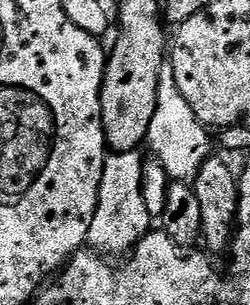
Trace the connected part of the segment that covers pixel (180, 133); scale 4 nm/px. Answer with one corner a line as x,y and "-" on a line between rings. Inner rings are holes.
165,62
158,74
157,106
154,109
153,118
150,121
146,143
148,146
151,146
151,152
154,154
154,157
162,161
172,181
194,181
197,172
201,168
201,164
212,153
208,134
210,133
206,126
196,120
196,114
189,107
189,104
186,103
185,96
181,95
171,64

